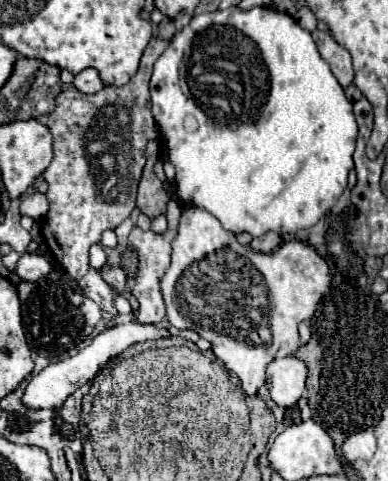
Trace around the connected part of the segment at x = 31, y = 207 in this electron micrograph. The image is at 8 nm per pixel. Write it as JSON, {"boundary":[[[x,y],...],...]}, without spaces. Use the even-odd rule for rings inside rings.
{"boundary":[[[33,192],[31,196],[27,196],[19,206],[19,214],[29,216],[35,222],[41,220],[47,214],[47,210],[49,210],[49,202],[47,202],[45,194],[39,194],[39,192]]]}

